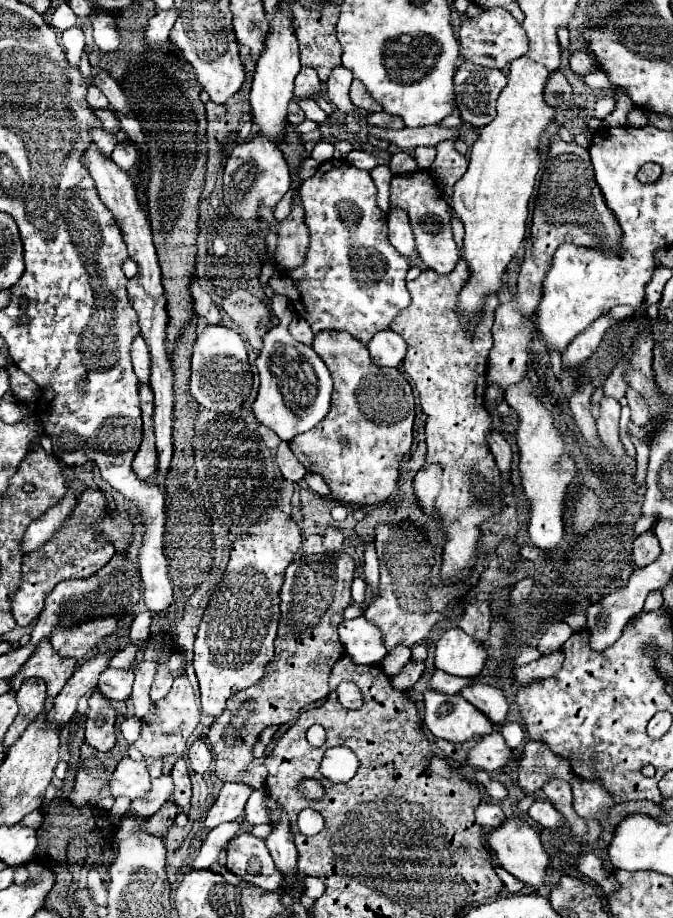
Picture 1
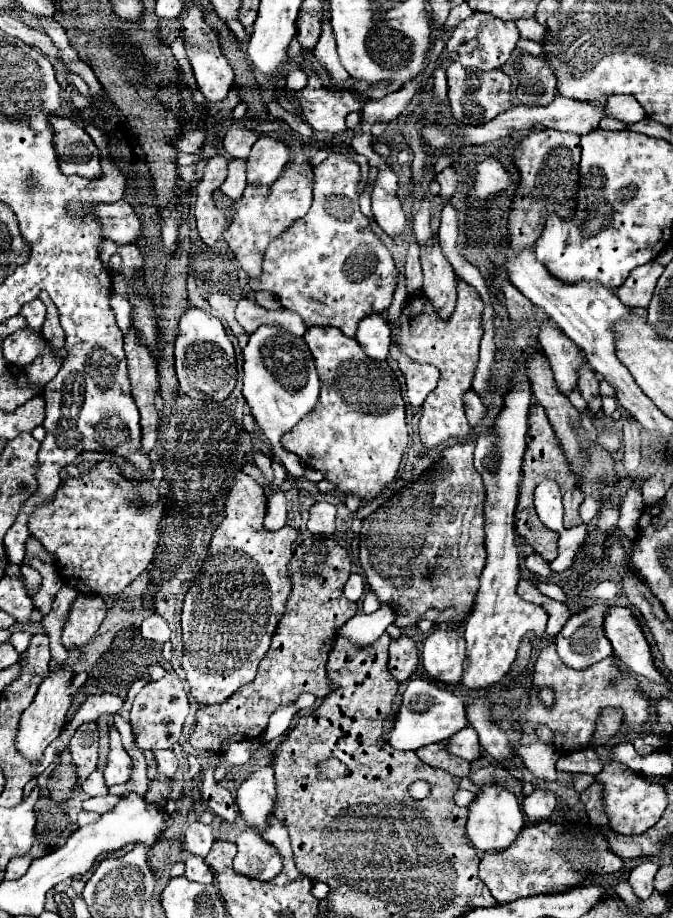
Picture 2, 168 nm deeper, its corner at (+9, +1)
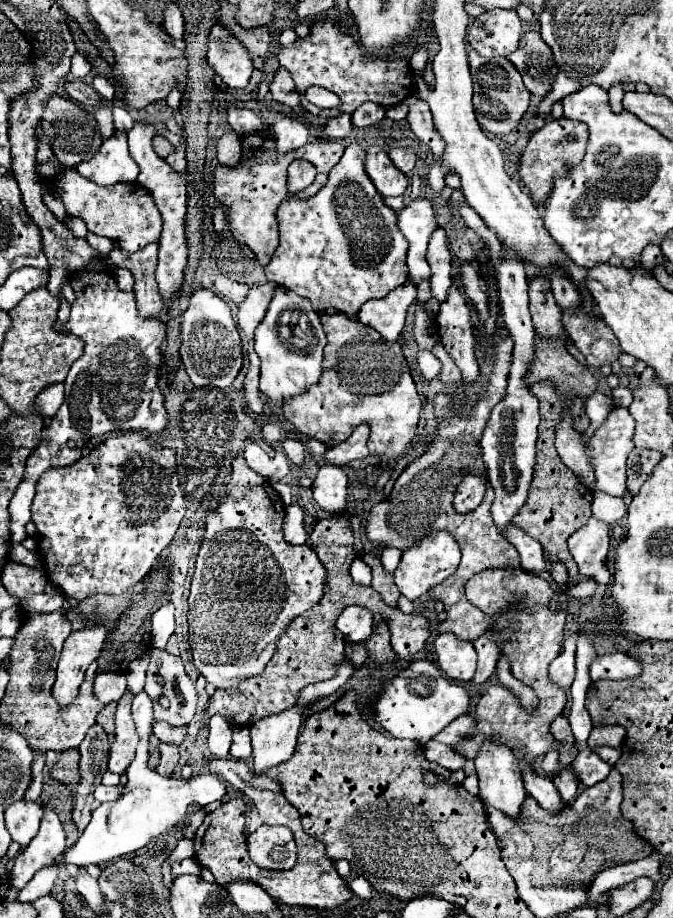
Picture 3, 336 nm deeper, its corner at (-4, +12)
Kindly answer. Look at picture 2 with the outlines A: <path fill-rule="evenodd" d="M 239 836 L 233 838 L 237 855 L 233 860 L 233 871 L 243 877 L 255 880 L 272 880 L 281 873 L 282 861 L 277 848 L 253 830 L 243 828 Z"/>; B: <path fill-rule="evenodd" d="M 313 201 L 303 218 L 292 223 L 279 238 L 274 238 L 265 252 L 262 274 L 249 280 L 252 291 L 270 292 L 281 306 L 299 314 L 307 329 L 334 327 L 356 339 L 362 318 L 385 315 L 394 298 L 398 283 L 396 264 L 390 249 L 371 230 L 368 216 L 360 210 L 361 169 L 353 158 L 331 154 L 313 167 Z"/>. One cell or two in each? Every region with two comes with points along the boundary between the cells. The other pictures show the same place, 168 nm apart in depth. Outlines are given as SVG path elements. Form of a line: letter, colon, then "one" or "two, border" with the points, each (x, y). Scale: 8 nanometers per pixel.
A: one
B: one

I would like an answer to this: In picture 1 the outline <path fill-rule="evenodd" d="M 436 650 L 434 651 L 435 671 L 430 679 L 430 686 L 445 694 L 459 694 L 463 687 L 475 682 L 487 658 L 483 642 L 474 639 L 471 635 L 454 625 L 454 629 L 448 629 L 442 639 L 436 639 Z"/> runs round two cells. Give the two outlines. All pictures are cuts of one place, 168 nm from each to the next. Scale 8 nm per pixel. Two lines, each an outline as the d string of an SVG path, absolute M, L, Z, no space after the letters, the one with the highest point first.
M454 625L442 639L436 639L434 666L443 673L462 678L477 678L487 658L483 642Z
M435 669L430 679L430 686L445 694L459 694L463 687L475 682L475 678L462 678L443 673L442 670Z

